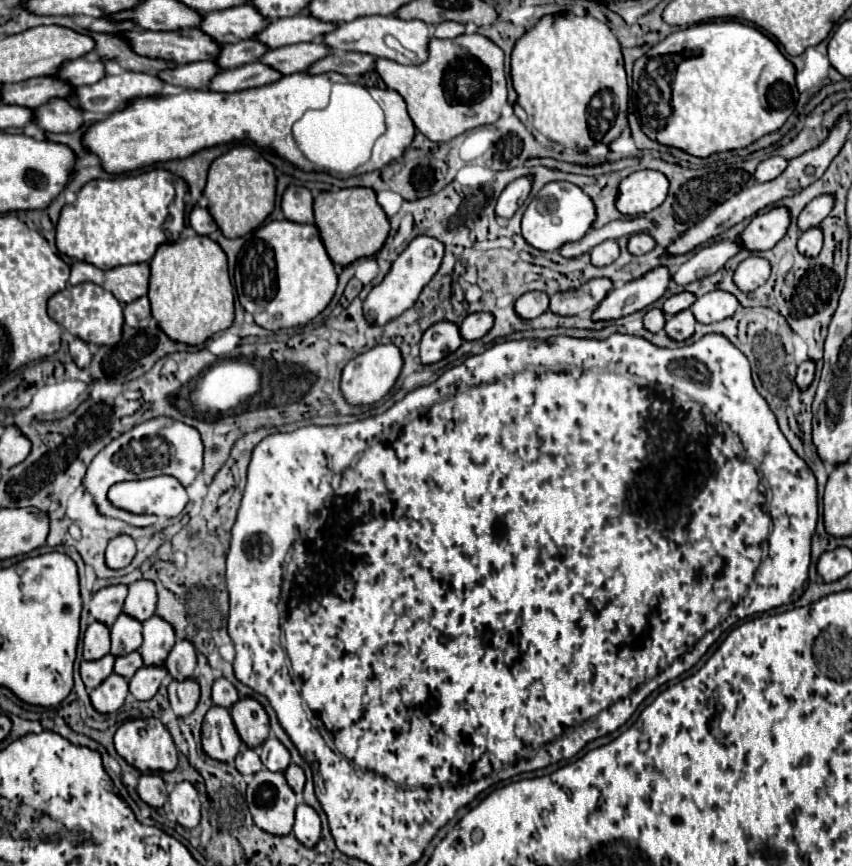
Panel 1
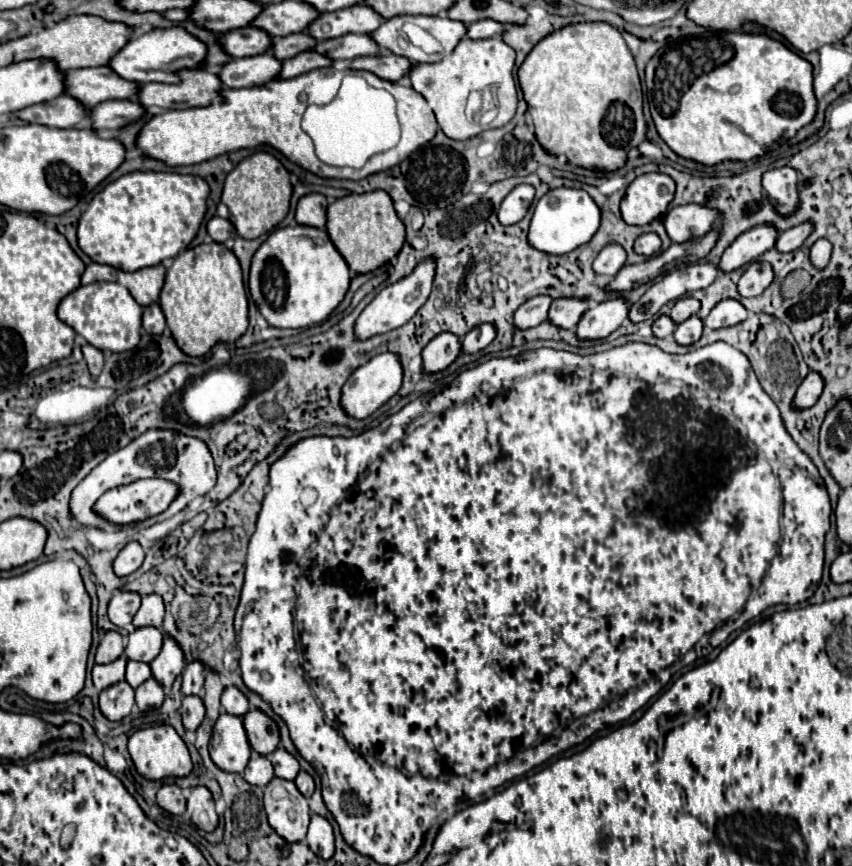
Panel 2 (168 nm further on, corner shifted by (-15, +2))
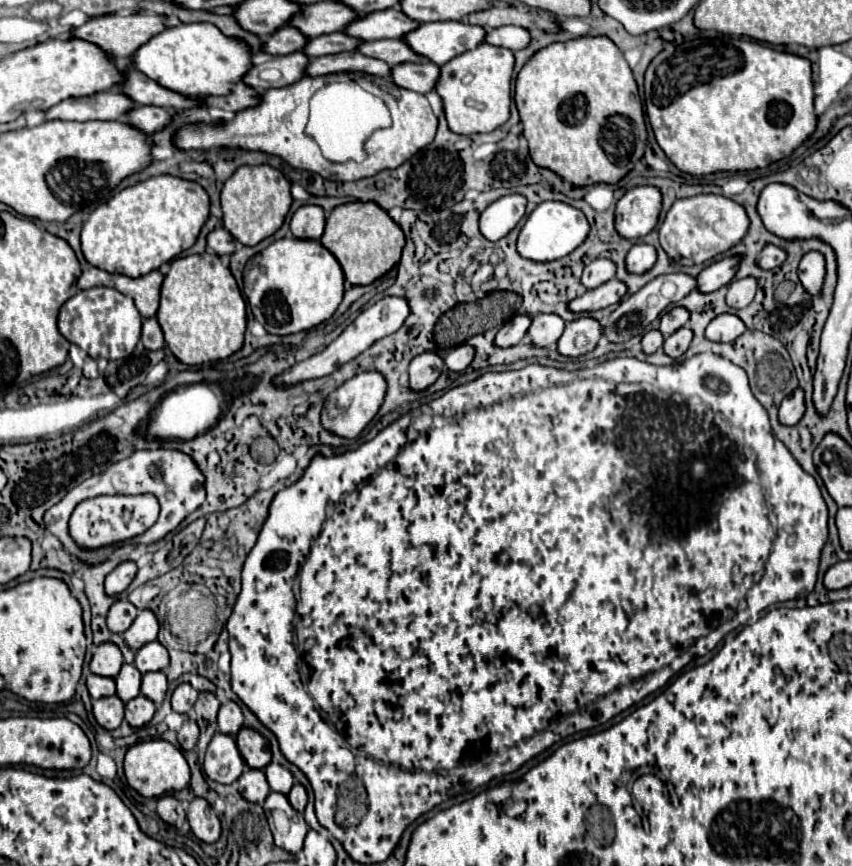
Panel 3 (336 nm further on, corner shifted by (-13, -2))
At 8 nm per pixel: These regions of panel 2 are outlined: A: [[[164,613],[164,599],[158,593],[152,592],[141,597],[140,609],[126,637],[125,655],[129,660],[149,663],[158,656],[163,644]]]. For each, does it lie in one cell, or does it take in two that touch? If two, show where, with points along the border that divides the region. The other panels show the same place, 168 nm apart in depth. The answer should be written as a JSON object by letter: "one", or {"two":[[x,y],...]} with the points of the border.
{"A":{"two":[[131,628],[133,626],[152,625],[161,630]]}}

